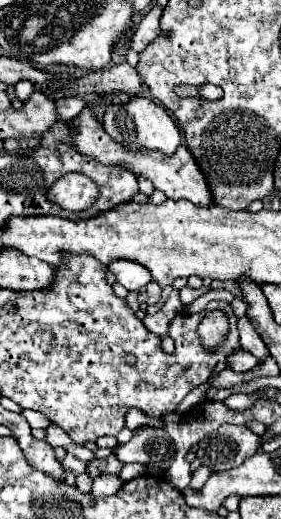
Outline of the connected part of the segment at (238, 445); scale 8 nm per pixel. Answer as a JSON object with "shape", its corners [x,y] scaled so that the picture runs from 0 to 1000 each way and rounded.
{"shape":[[[790,817],[762,836],[726,840],[705,855],[698,882],[754,906],[819,906],[904,879],[925,863],[925,840],[875,821]]]}

